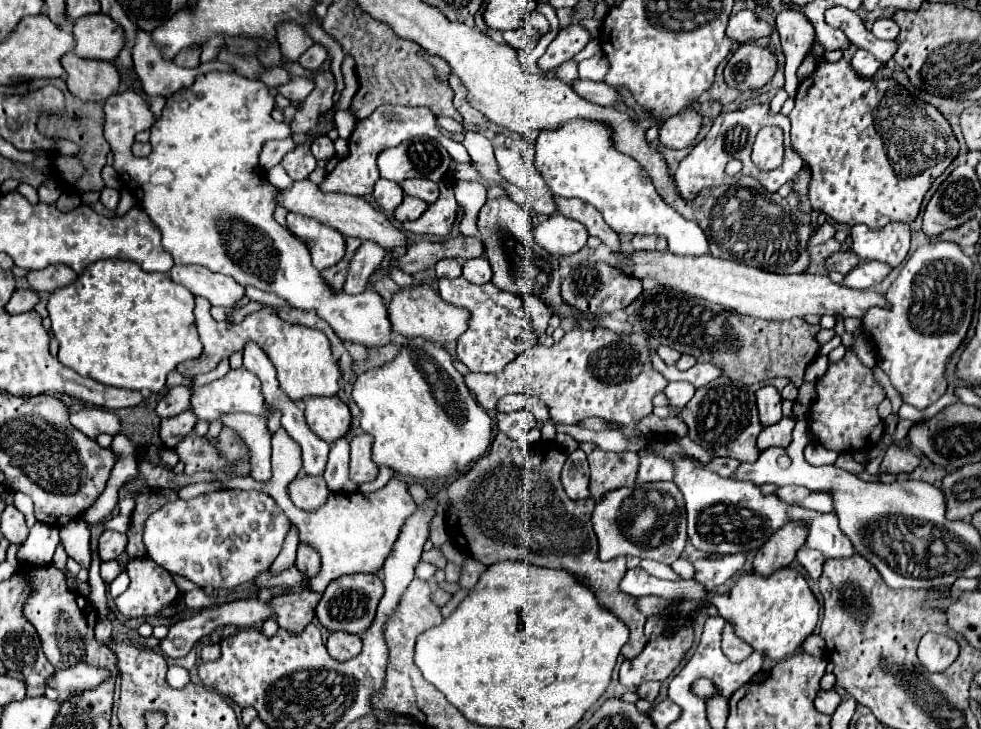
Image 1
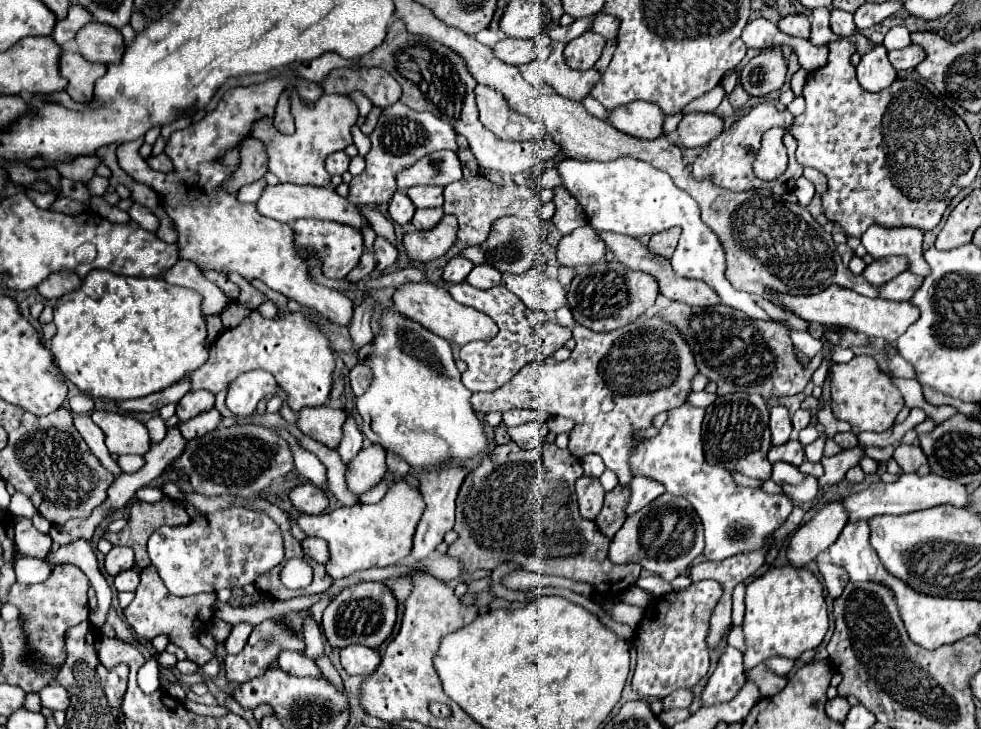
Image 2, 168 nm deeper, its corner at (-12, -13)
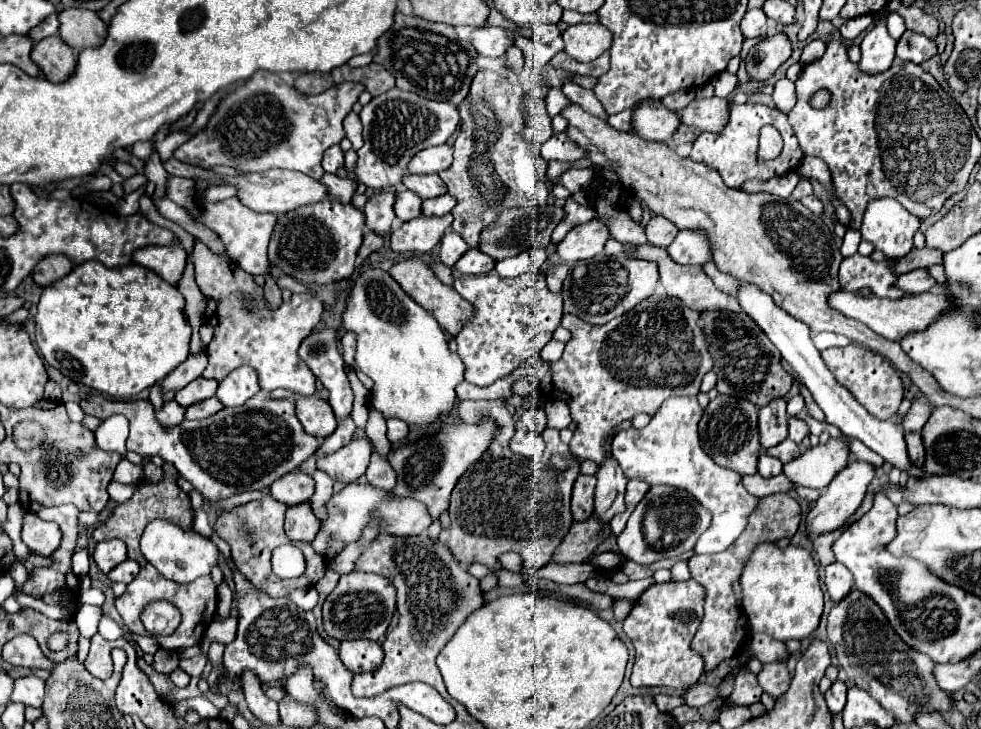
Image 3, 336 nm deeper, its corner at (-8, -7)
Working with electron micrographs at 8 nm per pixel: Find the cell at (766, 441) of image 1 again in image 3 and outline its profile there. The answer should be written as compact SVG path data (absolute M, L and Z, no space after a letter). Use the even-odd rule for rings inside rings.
M786 439L780 445L774 445L774 447L766 449L766 453L772 455L772 457L776 457L776 459L780 459L782 463L788 463L788 461L792 461L792 459L796 459L800 455L800 447L794 441Z

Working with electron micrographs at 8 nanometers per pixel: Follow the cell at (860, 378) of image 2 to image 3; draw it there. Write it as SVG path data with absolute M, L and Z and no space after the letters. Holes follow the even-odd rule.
M852 343L848 347L830 347L822 351L822 359L826 361L828 369L836 375L836 379L860 401L870 415L876 419L892 419L896 415L902 395L904 395L904 385L900 379L900 373L896 367L892 367L882 355L868 351L866 347Z

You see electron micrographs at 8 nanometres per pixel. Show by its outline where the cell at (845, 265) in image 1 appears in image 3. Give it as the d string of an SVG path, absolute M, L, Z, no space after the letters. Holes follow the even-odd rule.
M912 249L906 257L896 259L898 265L894 267L898 275L912 271L912 269L920 269L920 267L930 267L930 265L940 265L942 263L942 251L934 251L934 249Z

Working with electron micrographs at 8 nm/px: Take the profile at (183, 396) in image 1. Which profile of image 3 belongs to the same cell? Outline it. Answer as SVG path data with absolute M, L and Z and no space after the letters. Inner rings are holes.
M200 377L200 379L188 383L184 389L180 389L176 393L176 401L182 407L190 407L192 403L198 403L198 401L204 401L204 399L214 397L216 395L216 389L218 389L218 381Z

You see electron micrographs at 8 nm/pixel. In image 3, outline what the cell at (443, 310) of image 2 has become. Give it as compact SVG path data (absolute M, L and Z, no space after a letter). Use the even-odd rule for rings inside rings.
M410 257L410 259L404 259L396 265L390 267L390 275L400 283L400 287L418 303L422 305L426 311L430 311L434 315L434 319L438 321L438 325L450 333L450 335L458 335L460 327L464 325L464 321L474 313L474 307L462 299L454 287L448 287L444 285L436 275L434 271L430 269L430 265L426 265L422 259L416 259L416 257Z

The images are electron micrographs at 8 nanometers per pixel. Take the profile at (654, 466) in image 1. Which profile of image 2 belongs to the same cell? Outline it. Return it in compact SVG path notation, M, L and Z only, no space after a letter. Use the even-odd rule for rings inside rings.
M634 477L630 483L630 489L632 489L632 497L626 507L626 515L640 511L642 507L646 507L650 501L654 501L664 493L664 485L648 477Z

